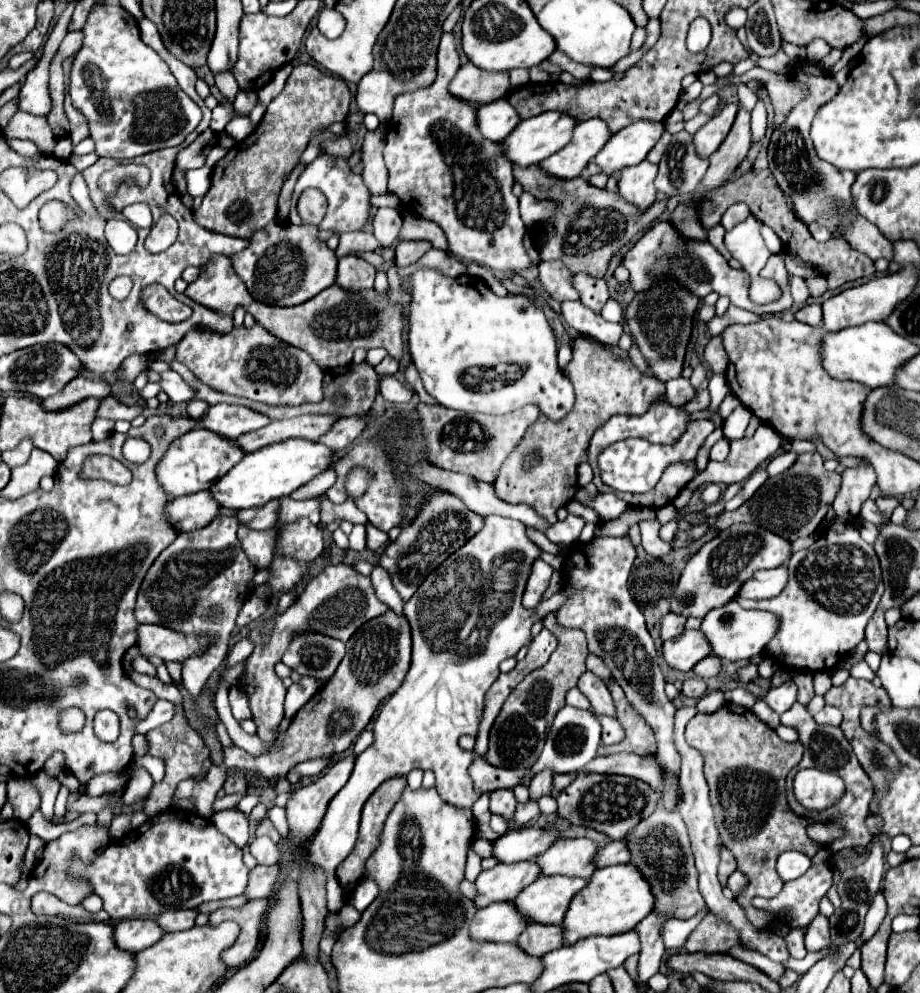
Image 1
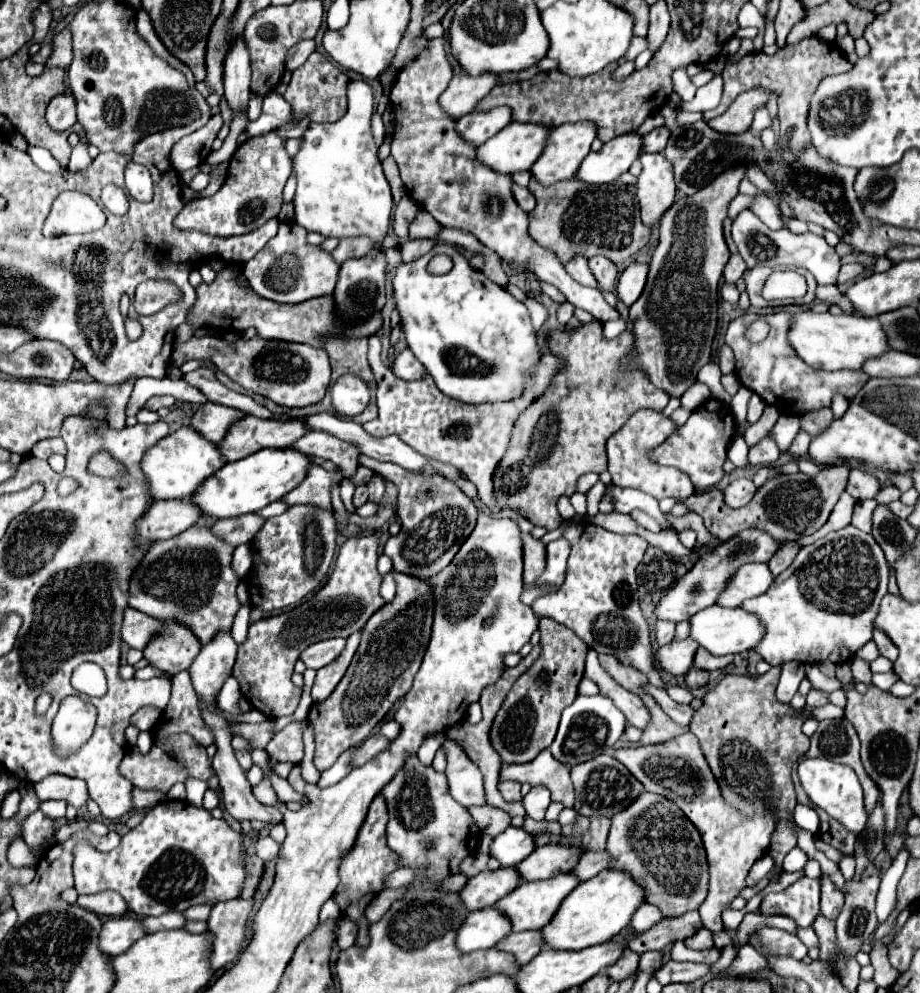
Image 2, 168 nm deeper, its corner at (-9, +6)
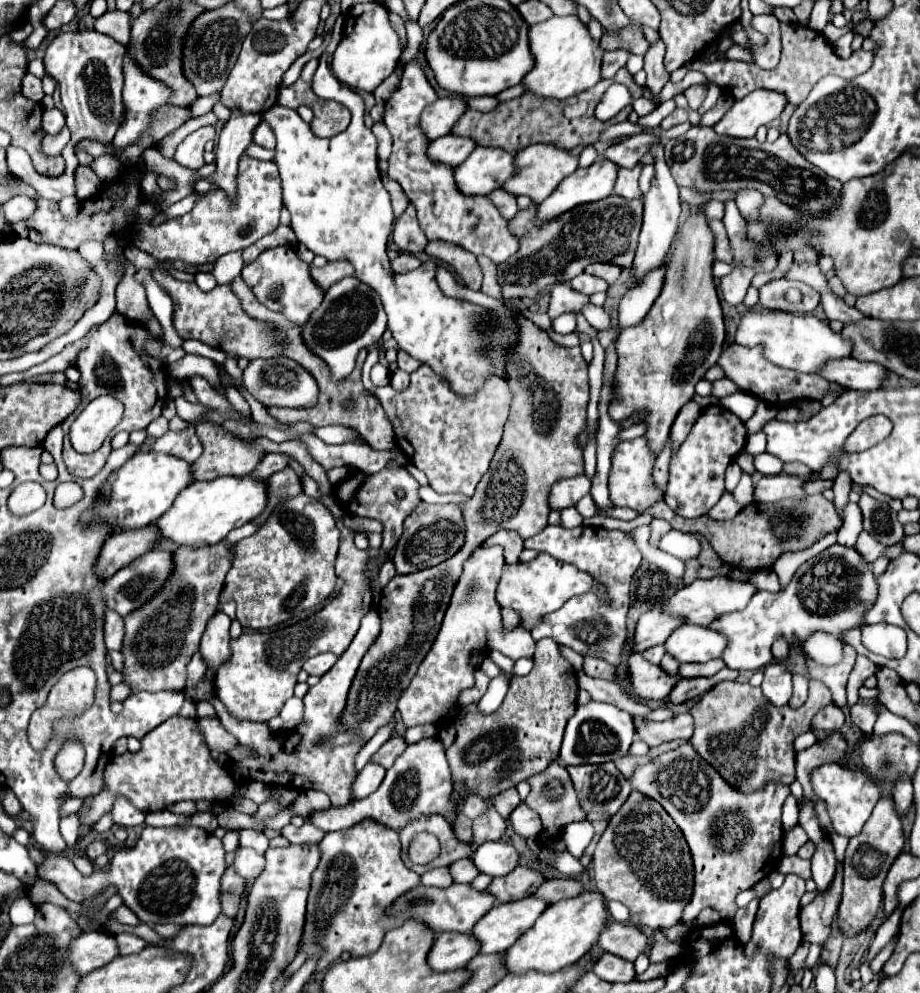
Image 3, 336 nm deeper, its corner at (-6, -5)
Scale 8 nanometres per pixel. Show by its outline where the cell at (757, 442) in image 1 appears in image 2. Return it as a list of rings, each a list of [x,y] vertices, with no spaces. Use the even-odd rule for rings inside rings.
[[[767,436],[767,438],[763,438],[757,446],[753,446],[753,448],[749,450],[749,462],[751,462],[753,466],[769,466],[769,464],[777,462],[779,454],[781,454],[781,450],[779,450],[777,444]]]

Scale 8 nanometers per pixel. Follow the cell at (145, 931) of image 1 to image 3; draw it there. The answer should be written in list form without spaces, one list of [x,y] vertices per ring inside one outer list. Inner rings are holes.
[[[88,931],[76,937],[68,949],[70,963],[78,969],[78,973],[88,975],[90,971],[108,965],[112,959],[116,959],[118,943],[112,933],[106,931]]]

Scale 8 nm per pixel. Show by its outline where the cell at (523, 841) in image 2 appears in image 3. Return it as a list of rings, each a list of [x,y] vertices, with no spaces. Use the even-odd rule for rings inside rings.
[[[486,841],[474,851],[474,865],[480,873],[488,873],[492,877],[506,875],[518,865],[518,851],[506,841]]]

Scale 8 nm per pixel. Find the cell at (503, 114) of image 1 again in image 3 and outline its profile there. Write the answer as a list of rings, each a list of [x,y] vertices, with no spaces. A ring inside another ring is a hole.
[[[444,135],[428,145],[428,157],[440,163],[448,163],[452,167],[458,167],[468,159],[468,155],[476,149],[476,141],[470,137],[458,137],[458,135]]]

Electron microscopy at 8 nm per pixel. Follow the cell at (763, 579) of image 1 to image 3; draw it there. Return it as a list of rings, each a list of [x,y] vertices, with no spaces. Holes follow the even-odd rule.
[[[714,577],[714,579],[708,579],[708,581],[706,579],[696,579],[688,587],[678,589],[676,595],[664,603],[664,609],[668,613],[684,617],[684,623],[708,627],[712,621],[720,619],[722,615],[744,609],[750,603],[750,599],[754,597],[754,593],[758,593],[758,587],[750,581],[738,581],[738,579],[732,579],[732,577]]]

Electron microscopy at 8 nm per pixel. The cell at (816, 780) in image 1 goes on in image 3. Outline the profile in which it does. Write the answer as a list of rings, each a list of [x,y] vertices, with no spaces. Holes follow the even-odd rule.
[[[836,763],[814,769],[810,775],[810,783],[812,783],[816,797],[826,803],[826,811],[828,811],[834,831],[848,839],[856,837],[860,833],[864,821],[870,817],[870,813],[880,797],[880,787],[874,785],[874,781],[870,781],[870,777],[866,777],[862,771],[852,771],[844,765],[836,765]]]

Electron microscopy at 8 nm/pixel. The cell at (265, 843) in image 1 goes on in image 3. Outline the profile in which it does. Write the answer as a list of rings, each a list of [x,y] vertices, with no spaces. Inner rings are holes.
[[[240,847],[236,851],[236,859],[234,859],[234,869],[246,877],[246,879],[256,879],[262,869],[266,867],[266,859],[264,855],[256,853],[254,849],[248,849],[248,847]]]

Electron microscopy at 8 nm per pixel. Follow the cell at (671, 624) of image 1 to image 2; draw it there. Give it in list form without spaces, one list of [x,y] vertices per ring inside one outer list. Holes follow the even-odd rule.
[[[657,622],[655,624],[655,642],[659,646],[669,644],[673,640],[673,634],[675,634],[675,624],[673,622]]]

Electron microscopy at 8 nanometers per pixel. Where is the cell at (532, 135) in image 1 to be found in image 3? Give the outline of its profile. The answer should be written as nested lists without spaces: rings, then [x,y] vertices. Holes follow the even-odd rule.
[[[476,147],[454,171],[456,183],[466,195],[488,195],[514,175],[516,155],[498,147]]]

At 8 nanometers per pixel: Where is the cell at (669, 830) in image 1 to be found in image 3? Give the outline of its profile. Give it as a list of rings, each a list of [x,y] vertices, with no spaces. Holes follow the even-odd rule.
[[[632,791],[622,809],[614,817],[610,817],[610,823],[602,833],[598,847],[594,851],[592,871],[594,871],[596,889],[608,901],[624,903],[630,909],[634,925],[648,927],[652,931],[680,923],[682,911],[690,903],[694,893],[694,865],[682,831],[678,829],[678,825],[674,825],[674,821],[670,821],[662,805],[650,801],[650,797],[642,797],[642,793],[638,791]]]

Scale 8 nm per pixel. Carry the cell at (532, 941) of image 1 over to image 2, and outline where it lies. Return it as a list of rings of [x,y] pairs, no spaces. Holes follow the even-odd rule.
[[[533,930],[533,932],[513,932],[509,936],[505,936],[501,942],[497,942],[497,950],[509,952],[515,956],[515,962],[519,966],[523,966],[525,962],[529,962],[529,958],[537,956],[539,950],[543,948],[543,940],[541,940],[541,932]]]

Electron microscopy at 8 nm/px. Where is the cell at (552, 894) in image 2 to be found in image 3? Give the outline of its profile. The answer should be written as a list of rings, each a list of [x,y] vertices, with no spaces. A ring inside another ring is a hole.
[[[534,895],[512,903],[500,903],[498,907],[494,905],[472,929],[472,933],[480,937],[482,953],[500,953],[510,949],[518,937],[534,927],[536,919],[548,905],[548,901]]]

